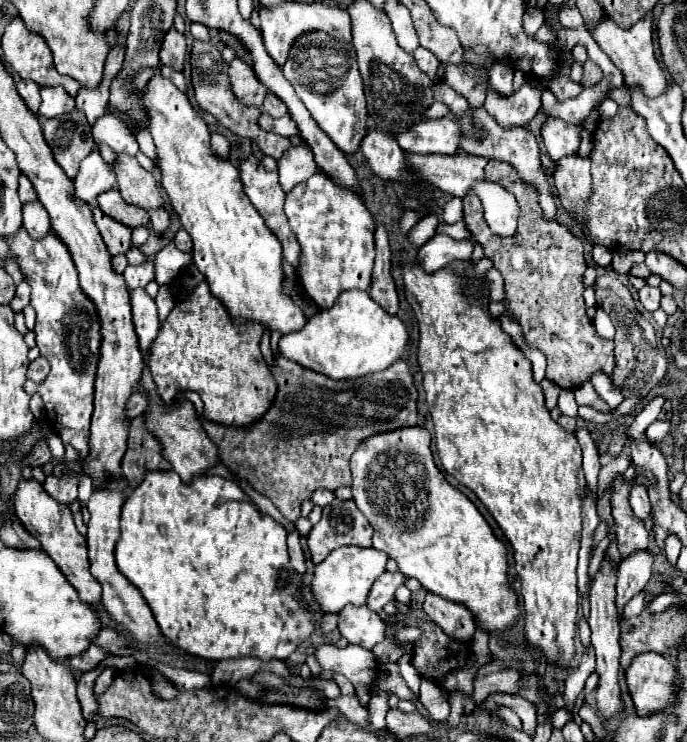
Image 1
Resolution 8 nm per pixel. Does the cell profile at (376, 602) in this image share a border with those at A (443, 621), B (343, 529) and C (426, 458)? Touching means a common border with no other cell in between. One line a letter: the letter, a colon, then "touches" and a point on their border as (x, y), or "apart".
A: apart
B: apart
C: touches (403, 573)

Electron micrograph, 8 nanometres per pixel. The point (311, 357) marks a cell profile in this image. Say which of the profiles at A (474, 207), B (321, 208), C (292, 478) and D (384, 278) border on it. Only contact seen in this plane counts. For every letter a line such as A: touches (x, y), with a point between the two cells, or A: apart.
A: apart
B: touches (339, 296)
C: touches (334, 377)
D: touches (379, 304)

